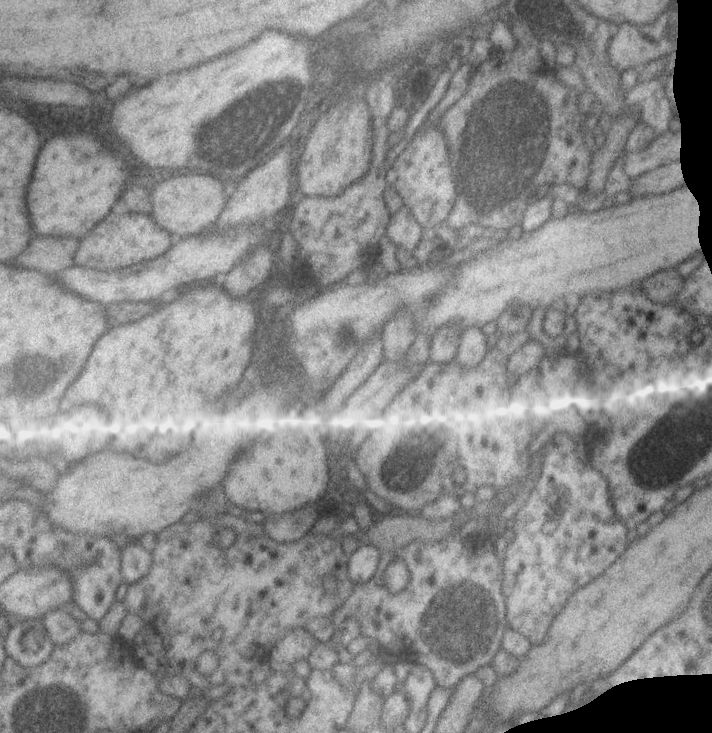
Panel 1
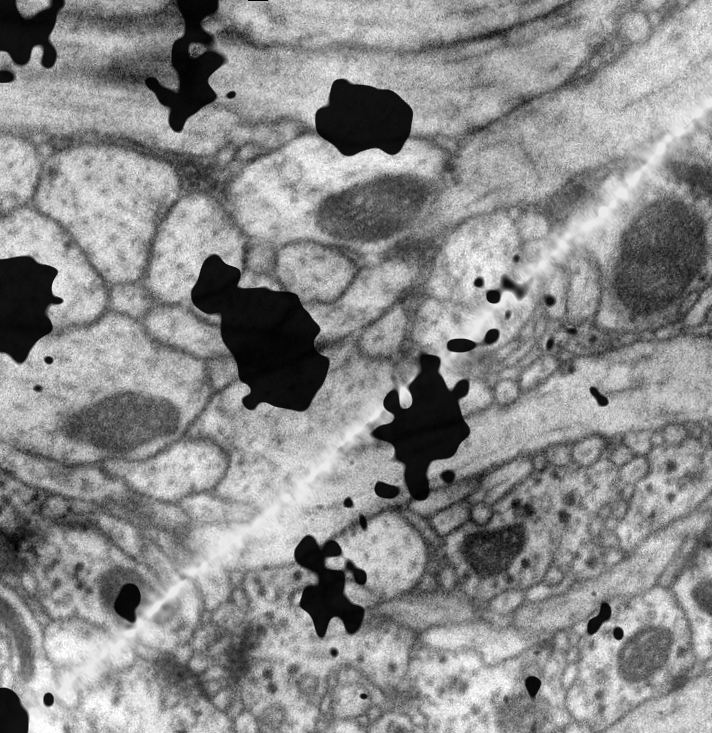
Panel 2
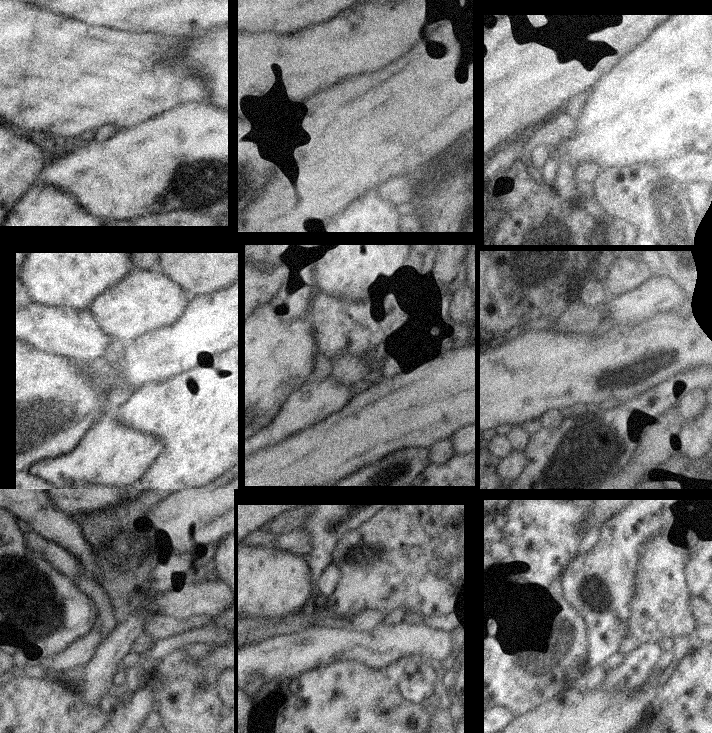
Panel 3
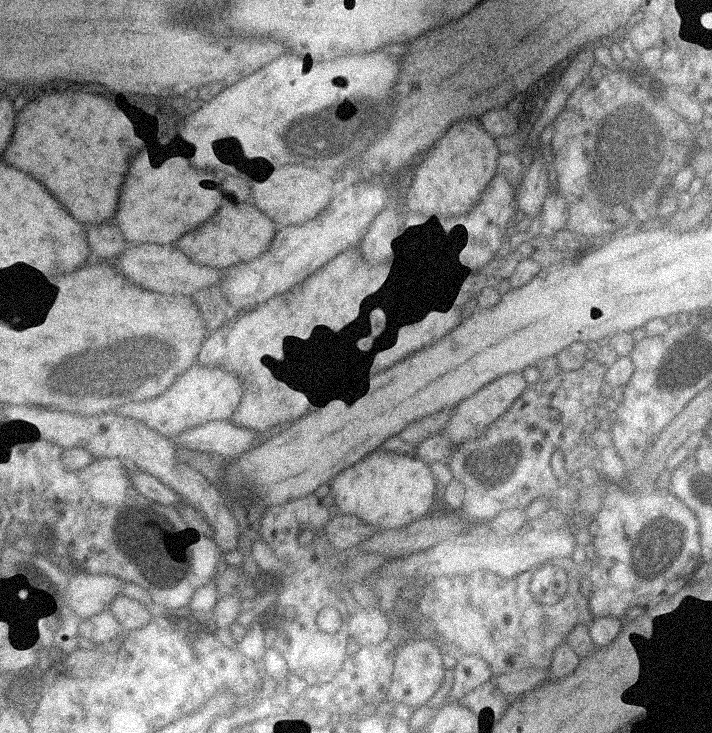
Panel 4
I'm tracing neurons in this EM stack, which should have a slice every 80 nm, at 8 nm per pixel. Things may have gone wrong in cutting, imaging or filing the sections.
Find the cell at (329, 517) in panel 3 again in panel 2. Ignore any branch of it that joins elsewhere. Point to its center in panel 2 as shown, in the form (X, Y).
(495, 484)

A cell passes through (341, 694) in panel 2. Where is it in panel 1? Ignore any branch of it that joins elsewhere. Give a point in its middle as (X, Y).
(299, 644)

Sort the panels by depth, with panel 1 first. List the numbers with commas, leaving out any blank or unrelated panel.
1, 2, 4, 3

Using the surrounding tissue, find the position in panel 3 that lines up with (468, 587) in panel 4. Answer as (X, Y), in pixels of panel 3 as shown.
(334, 679)

